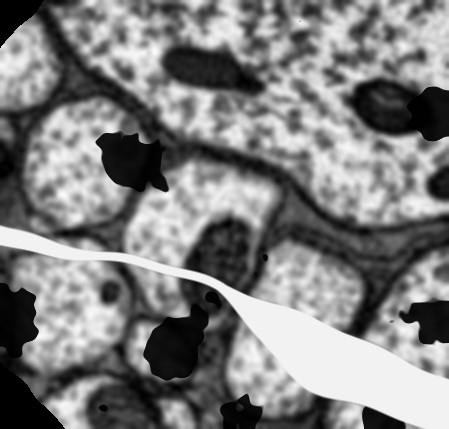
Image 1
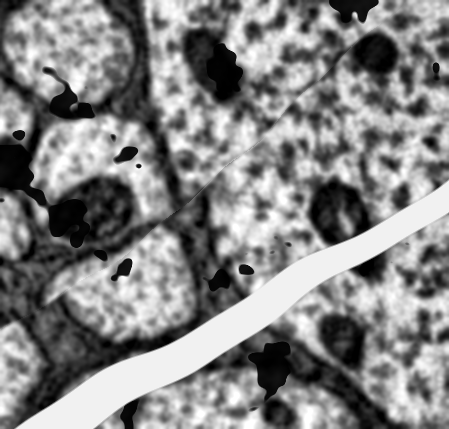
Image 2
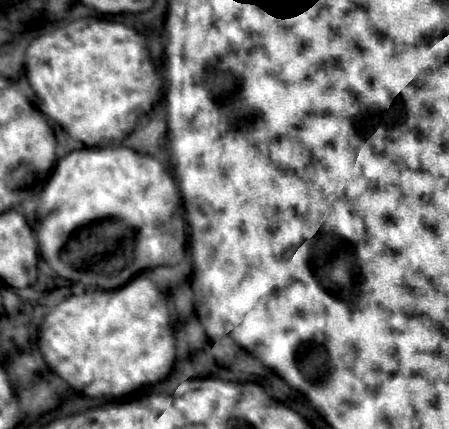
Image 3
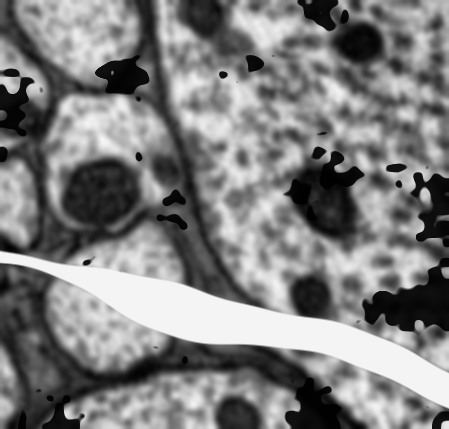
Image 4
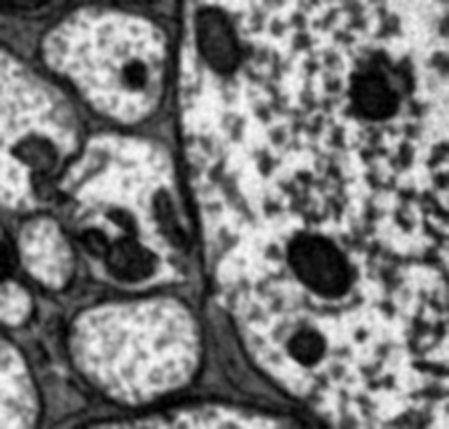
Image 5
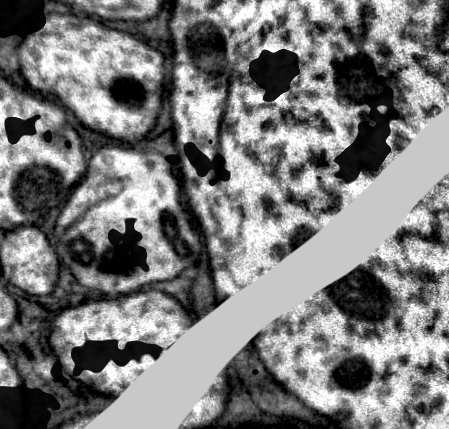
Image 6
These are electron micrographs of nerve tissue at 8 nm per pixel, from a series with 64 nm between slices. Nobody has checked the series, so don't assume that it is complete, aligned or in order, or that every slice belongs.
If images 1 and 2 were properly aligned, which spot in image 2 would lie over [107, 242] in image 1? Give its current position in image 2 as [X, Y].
[37, 117]

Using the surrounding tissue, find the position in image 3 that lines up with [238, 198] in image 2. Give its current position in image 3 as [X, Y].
[226, 257]

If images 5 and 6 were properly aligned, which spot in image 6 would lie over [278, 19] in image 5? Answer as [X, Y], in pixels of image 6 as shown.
[264, 22]

